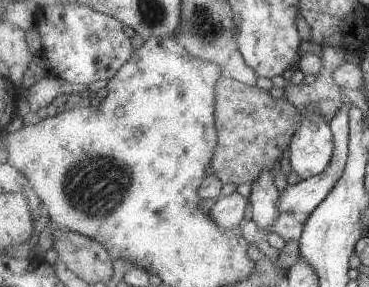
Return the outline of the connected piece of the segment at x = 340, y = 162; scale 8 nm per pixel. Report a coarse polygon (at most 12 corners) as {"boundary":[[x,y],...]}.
{"boundary":[[350,101],[331,120],[335,153],[315,177],[282,191],[281,214],[307,217],[344,175],[351,135]]}

